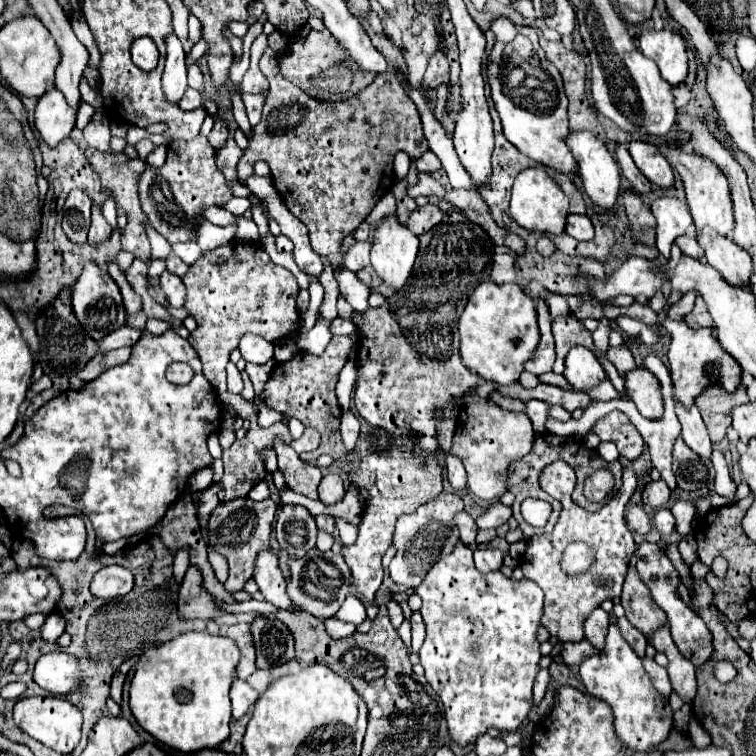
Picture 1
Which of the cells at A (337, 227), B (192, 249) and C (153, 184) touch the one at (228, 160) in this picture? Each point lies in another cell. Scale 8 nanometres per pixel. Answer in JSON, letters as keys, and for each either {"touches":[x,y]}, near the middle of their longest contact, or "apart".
{"A":{"touches":[236,165]},"B":"apart","C":{"touches":[219,169]}}

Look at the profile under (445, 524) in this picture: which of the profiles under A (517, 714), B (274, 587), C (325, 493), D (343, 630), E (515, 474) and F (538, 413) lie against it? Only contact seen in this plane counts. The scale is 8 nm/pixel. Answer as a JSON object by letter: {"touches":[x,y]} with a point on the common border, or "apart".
{"A":{"touches":[433,564]},"B":"apart","C":"apart","D":"apart","E":"apart","F":"apart"}

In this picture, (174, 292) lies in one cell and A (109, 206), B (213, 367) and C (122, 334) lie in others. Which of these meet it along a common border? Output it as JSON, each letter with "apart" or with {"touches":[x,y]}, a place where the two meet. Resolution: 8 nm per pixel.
{"A":"apart","B":{"touches":[185,290]},"C":"apart"}

